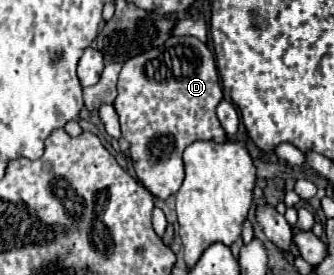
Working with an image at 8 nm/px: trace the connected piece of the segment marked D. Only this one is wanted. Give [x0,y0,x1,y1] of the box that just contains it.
[114,36,228,200]

